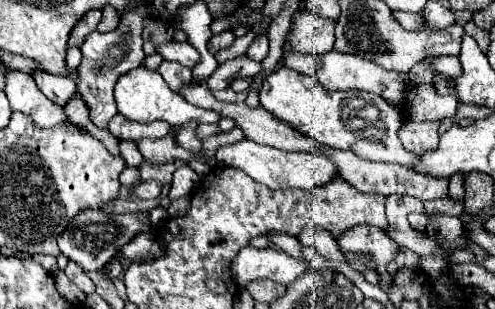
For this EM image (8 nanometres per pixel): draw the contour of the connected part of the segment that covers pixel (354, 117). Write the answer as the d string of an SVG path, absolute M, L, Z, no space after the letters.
M277 68L263 80L261 104L279 120L285 120L295 130L311 136L323 146L335 150L351 150L357 156L375 162L393 162L403 166L411 164L413 154L403 148L397 136L399 128L403 126L401 112L377 94L361 90L331 92L323 88L323 84L313 76Z

